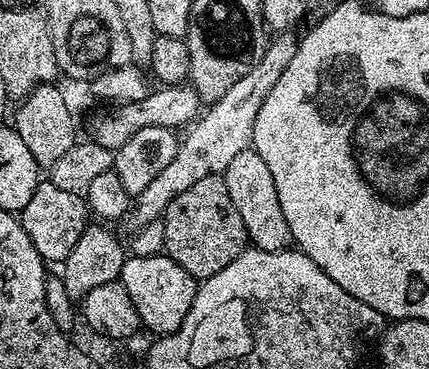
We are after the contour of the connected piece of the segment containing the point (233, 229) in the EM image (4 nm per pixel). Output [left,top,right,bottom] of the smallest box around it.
[163,175,247,282]

